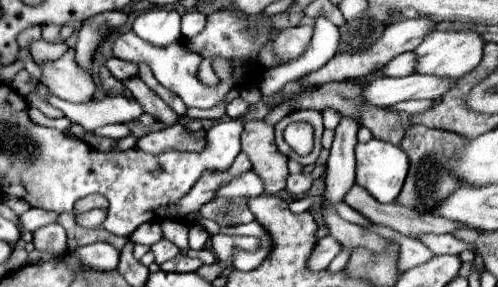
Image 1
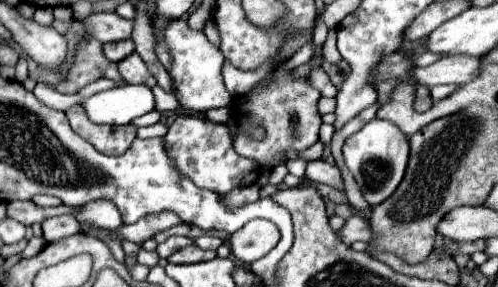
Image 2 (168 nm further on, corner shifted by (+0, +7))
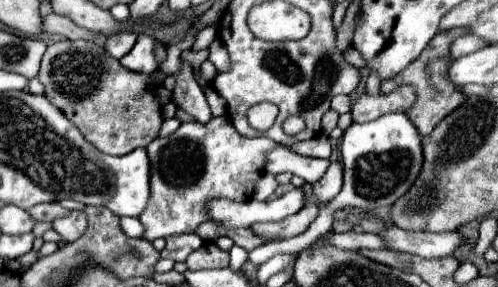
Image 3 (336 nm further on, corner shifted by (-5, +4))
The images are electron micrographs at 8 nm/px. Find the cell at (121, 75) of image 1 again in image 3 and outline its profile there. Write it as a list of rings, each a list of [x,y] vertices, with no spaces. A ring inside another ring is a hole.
[[[120,32],[120,34],[114,34],[114,36],[110,36],[108,40],[106,40],[106,52],[110,54],[110,56],[114,56],[114,58],[122,58],[122,56],[126,56],[130,50],[132,50],[132,46],[136,44],[136,34],[134,32]]]

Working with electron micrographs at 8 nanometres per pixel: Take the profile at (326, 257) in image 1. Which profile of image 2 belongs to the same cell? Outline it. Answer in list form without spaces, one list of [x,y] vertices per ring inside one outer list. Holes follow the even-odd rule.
[[[353,215],[351,219],[347,219],[345,227],[339,231],[343,241],[347,241],[349,245],[355,243],[355,241],[365,241],[365,243],[371,243],[375,239],[375,233],[371,231],[371,225],[367,219],[359,217],[359,215]]]

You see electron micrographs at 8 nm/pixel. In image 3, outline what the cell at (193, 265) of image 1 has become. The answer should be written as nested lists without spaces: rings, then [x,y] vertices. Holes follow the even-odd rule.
[[[204,242],[202,248],[194,250],[186,258],[188,270],[204,270],[204,268],[224,268],[228,266],[230,256],[228,252],[222,252],[214,242]]]

